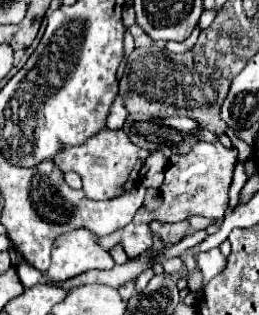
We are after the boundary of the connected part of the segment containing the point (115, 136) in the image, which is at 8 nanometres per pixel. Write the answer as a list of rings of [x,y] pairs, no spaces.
[[[102,128],[98,134],[94,134],[80,146],[62,148],[52,160],[58,164],[60,170],[72,170],[82,178],[82,190],[90,200],[110,200],[124,192],[122,186],[124,182],[128,182],[132,168],[142,168],[146,156],[148,150],[132,144],[124,130]]]

